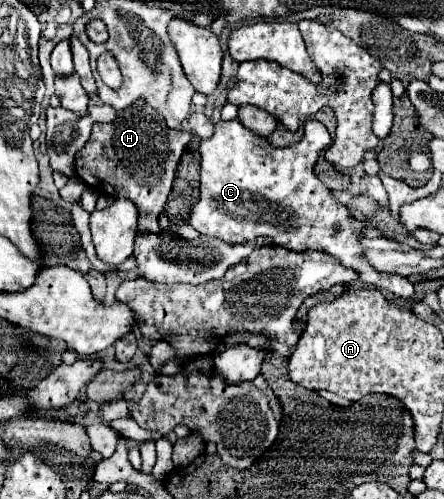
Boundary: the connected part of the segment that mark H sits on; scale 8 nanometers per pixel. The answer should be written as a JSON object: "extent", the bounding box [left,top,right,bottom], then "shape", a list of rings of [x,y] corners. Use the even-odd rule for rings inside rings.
{"extent":[76,101,192,231],"shape":[[[146,101],[118,111],[116,121],[94,125],[84,149],[76,153],[76,175],[98,191],[114,191],[116,197],[128,197],[140,211],[138,231],[160,231],[158,215],[170,195],[174,173],[186,143],[192,133],[184,129],[168,129],[164,117],[160,117]]]}

